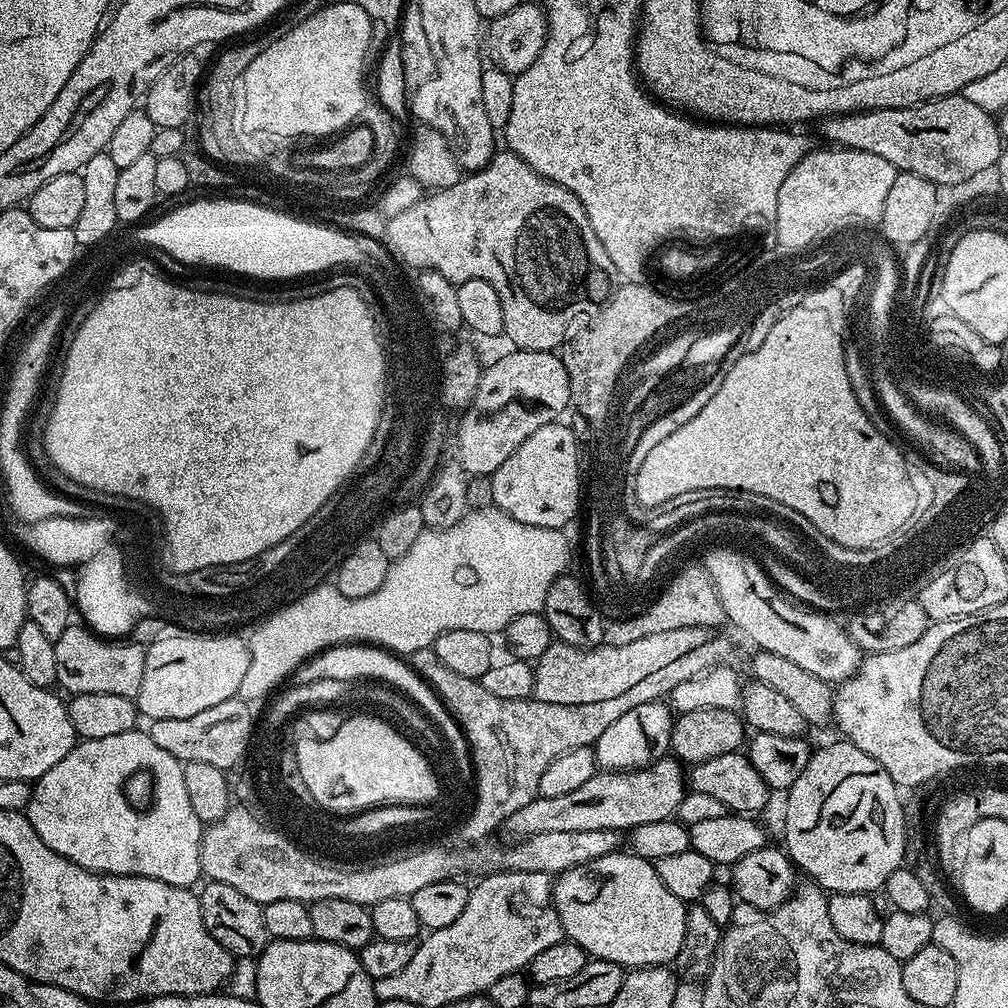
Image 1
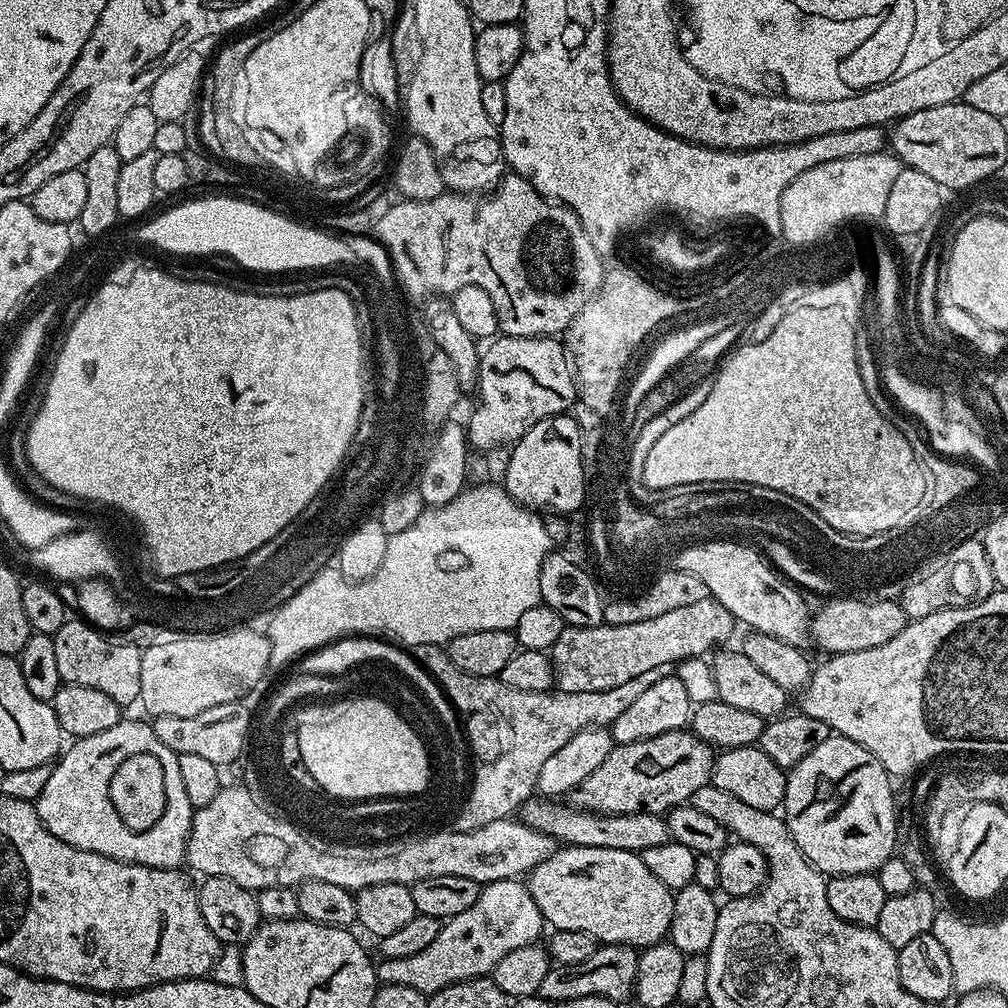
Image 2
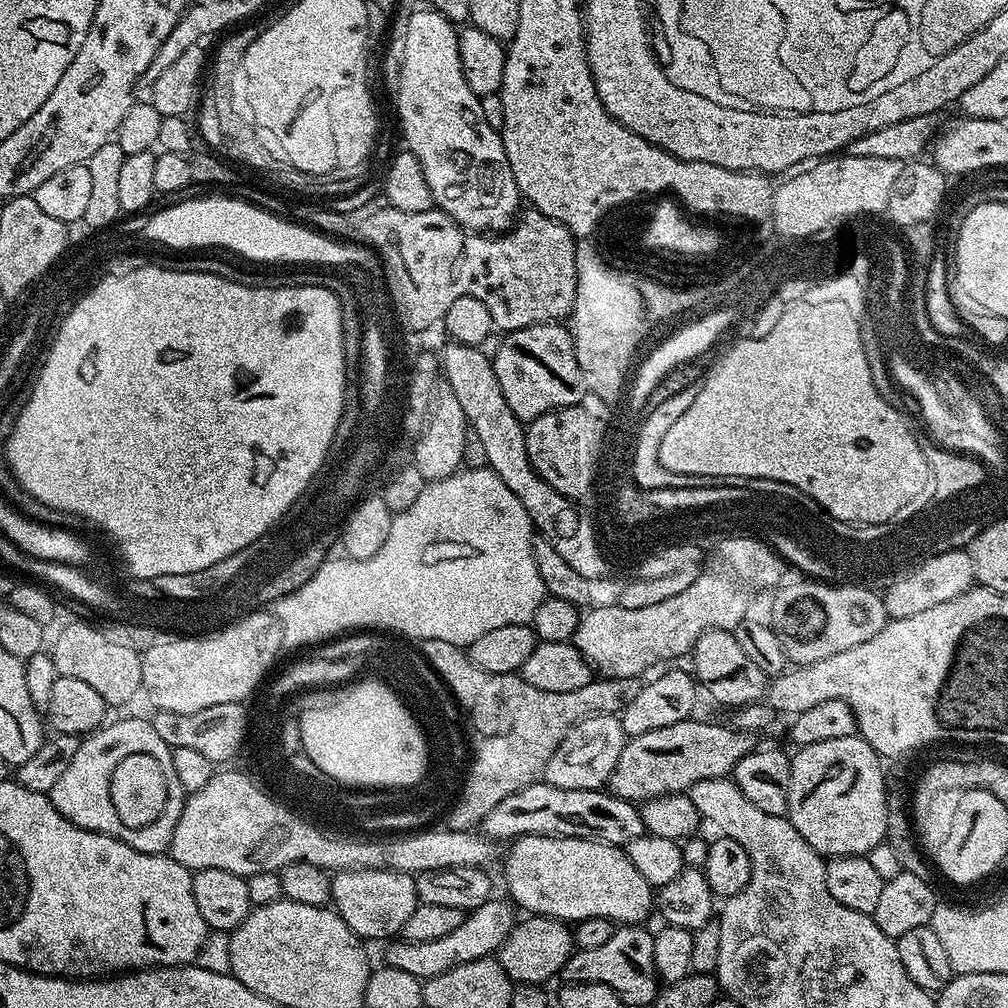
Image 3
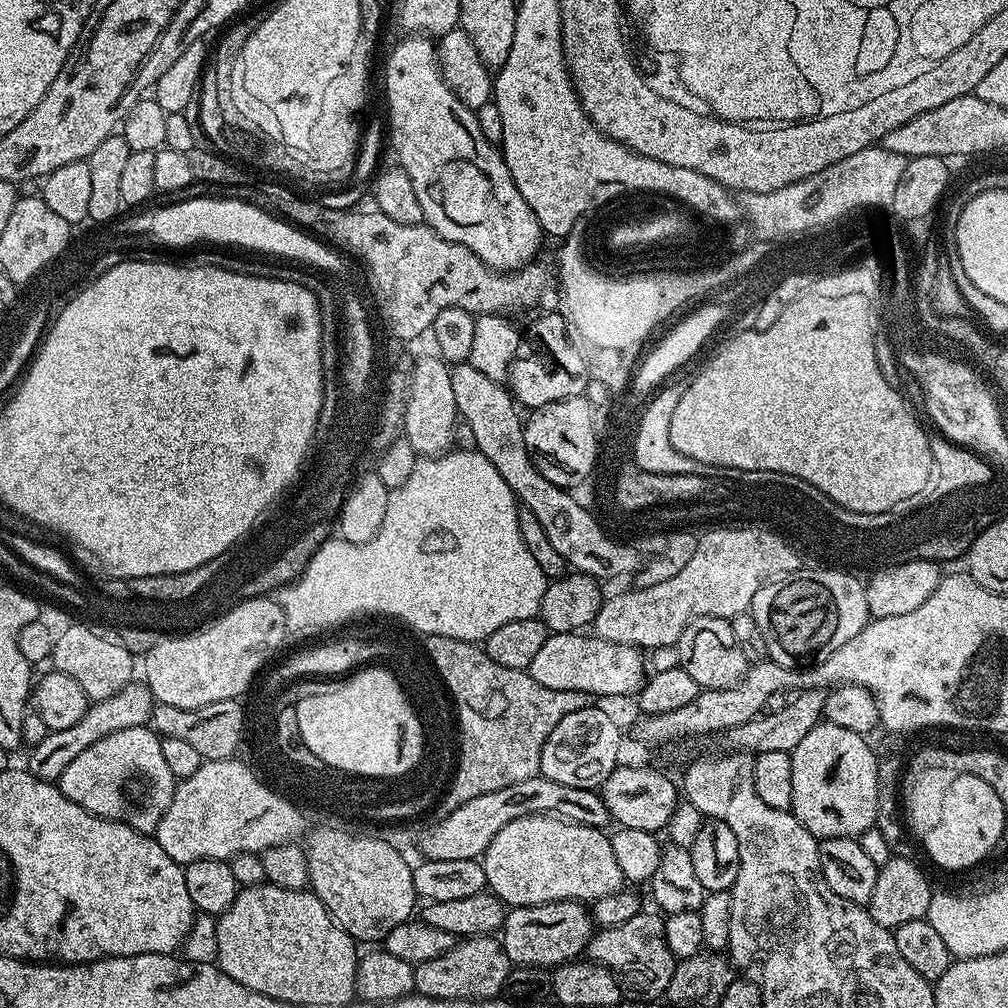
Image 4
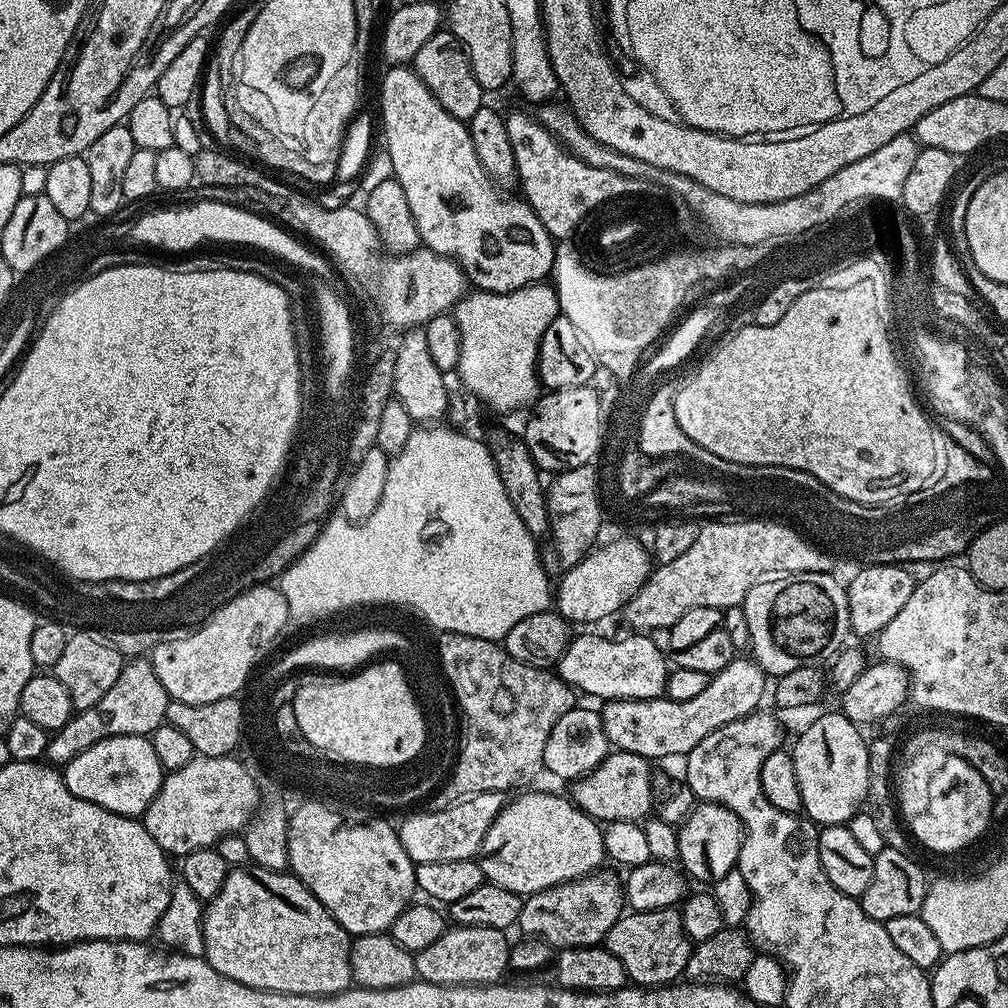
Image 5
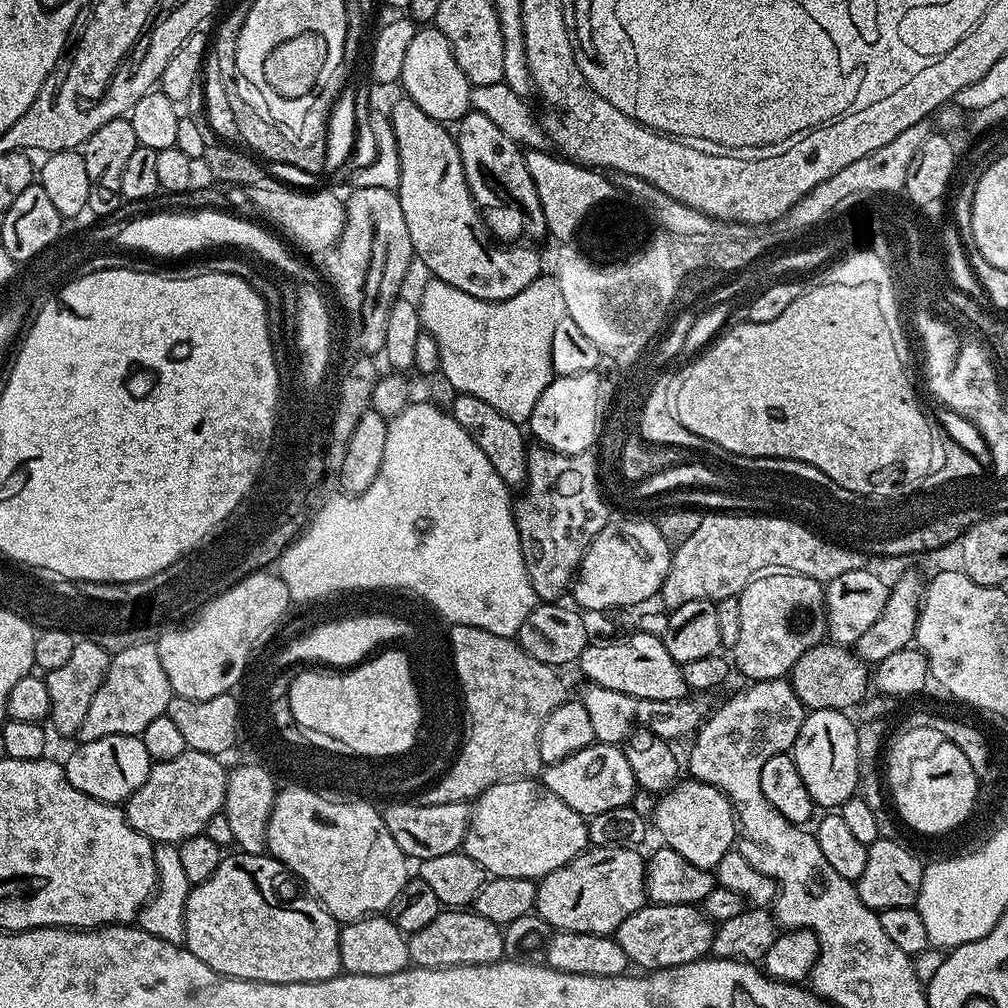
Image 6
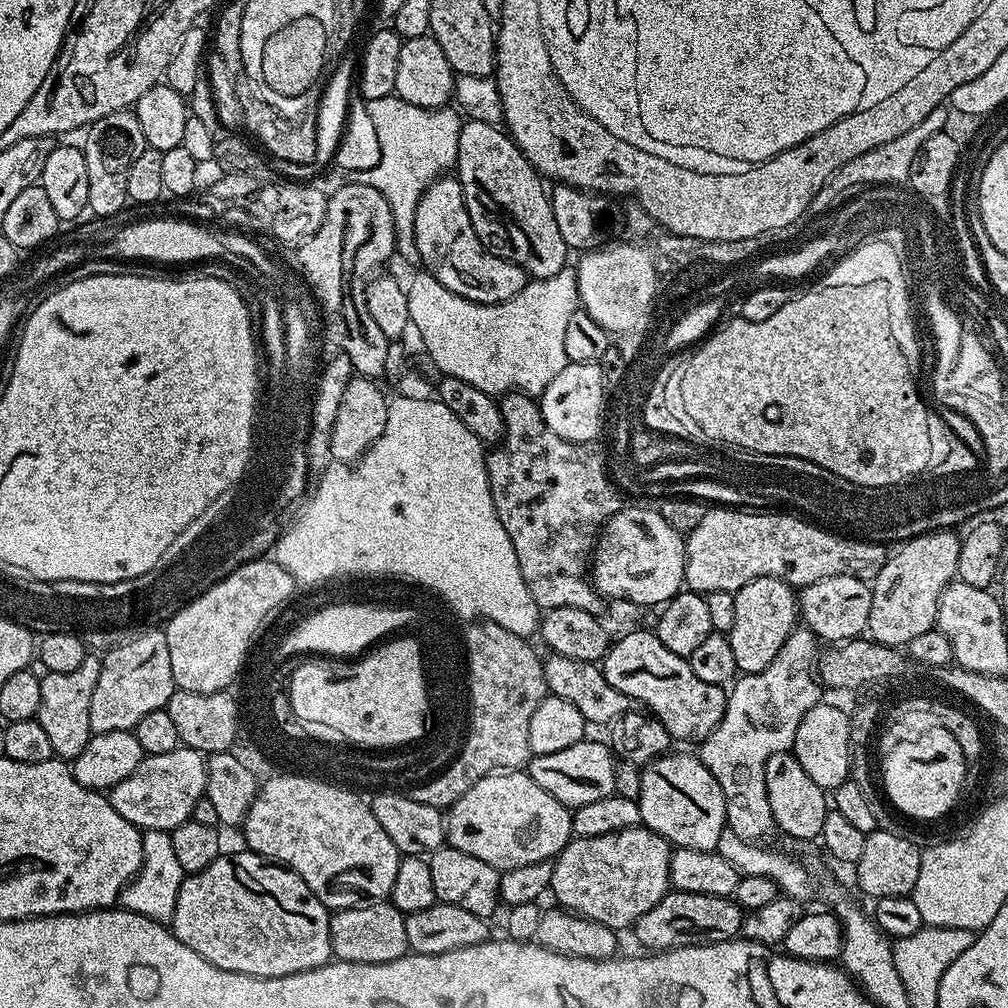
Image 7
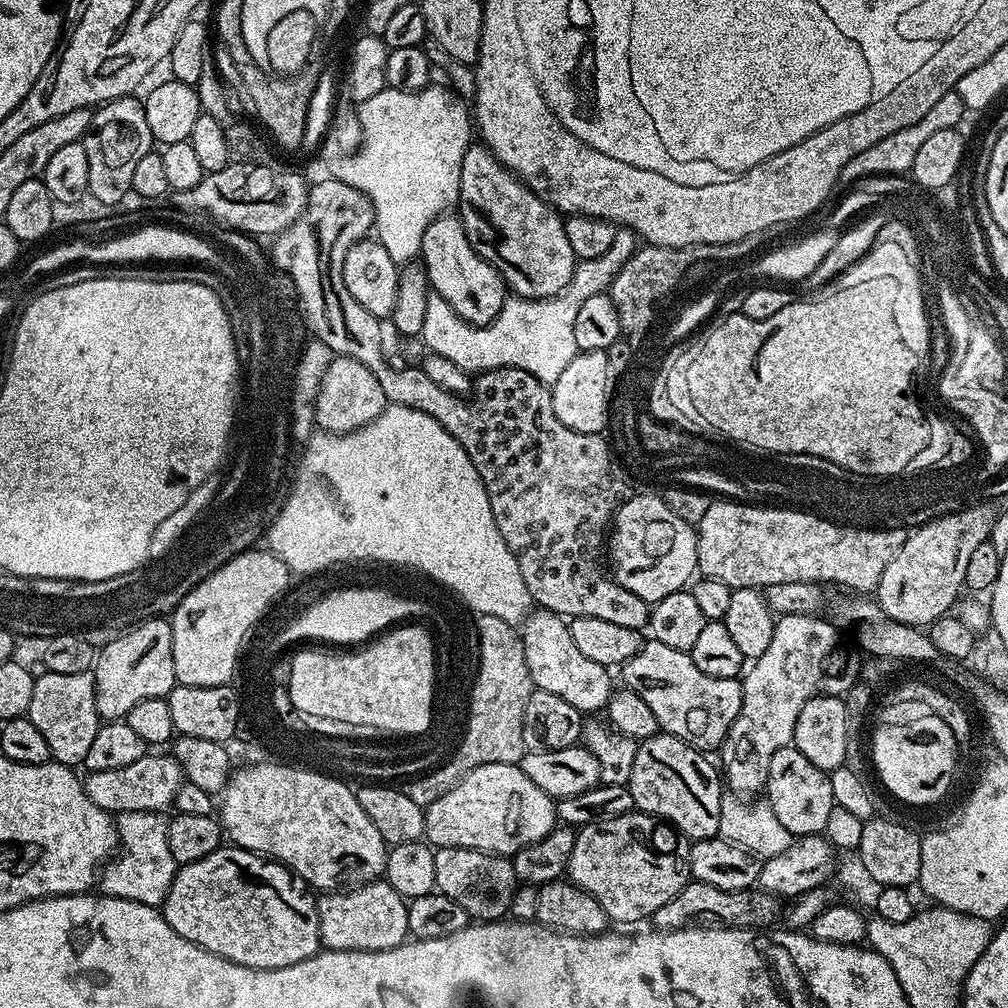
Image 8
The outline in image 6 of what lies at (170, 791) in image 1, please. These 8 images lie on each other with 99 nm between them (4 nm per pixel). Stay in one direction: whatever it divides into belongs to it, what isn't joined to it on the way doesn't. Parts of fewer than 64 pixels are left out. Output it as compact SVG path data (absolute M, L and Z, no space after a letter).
M114 734L98 738L94 742L77 743L77 748L63 761L64 773L70 782L82 794L98 798L107 804L123 805L146 782L154 761L146 754L146 746L140 736Z

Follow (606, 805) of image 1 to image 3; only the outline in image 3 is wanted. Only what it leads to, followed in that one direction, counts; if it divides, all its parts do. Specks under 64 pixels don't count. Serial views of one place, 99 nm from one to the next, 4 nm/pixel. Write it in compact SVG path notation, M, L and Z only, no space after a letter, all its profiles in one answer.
M696 719L674 722L674 726L662 726L662 730L650 730L646 734L631 737L625 743L618 766L614 766L612 777L607 782L612 795L621 796L623 800L643 802L651 796L687 793L694 782L728 776L738 761L757 747L757 737L751 732L728 722L711 724L708 720Z

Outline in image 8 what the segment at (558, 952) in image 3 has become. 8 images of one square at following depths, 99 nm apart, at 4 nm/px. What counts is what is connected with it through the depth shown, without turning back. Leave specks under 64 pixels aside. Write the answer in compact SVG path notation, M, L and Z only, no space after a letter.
M633 810L606 818L598 822L583 825L576 833L574 850L570 853L567 879L577 884L586 894L590 894L606 910L609 921L620 924L636 924L639 920L647 921L656 913L658 906L666 906L682 886L690 883L688 861L683 855L675 856L672 852L655 852L652 849L653 817L647 812Z

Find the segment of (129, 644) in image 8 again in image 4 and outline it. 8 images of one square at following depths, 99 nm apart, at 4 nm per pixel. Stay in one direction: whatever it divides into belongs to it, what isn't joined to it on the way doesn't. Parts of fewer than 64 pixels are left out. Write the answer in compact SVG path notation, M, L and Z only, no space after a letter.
M143 682L130 683L110 698L89 703L86 714L82 714L82 718L74 722L74 726L66 730L49 732L46 738L42 738L42 742L31 745L29 752L32 753L28 756L28 764L26 763L27 771L39 780L59 781L62 770L66 770L66 766L74 758L78 758L82 750L98 742L106 734L114 734L114 730L145 727L152 719L153 707L152 691Z

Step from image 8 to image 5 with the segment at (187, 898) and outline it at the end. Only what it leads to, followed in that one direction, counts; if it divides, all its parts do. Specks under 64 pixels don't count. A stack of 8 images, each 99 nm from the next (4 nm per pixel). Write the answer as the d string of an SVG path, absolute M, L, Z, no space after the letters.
M236 866L229 871L226 882L222 882L222 890L214 899L207 901L204 910L204 954L203 959L218 970L226 978L230 978L239 984L245 984L251 988L257 988L263 992L281 992L282 994L294 994L295 996L333 996L339 992L348 991L352 984L352 971L350 970L350 950L352 949L353 937L349 936L347 930L336 921L318 902L318 898L309 890L298 877L292 875L291 871L271 872L265 868L255 866Z

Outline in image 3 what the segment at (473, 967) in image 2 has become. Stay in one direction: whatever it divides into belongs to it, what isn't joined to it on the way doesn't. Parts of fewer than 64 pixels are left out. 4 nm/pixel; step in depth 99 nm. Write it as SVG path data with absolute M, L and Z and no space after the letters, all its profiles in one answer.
M490 898L481 908L465 915L462 926L458 926L451 934L442 938L434 938L434 942L410 942L403 938L396 938L387 945L383 963L394 970L406 970L406 974L419 976L426 981L432 976L442 974L462 962L474 962L483 956L493 955L499 949L500 943L508 936L514 923L511 903Z

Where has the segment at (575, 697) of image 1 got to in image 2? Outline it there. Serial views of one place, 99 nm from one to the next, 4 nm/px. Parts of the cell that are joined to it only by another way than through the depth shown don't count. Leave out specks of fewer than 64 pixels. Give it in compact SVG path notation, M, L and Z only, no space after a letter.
M709 598L699 600L690 606L680 606L678 610L670 610L667 614L658 614L658 618L650 618L646 622L634 622L630 626L614 626L599 624L589 628L565 627L558 634L558 642L550 649L554 684L562 692L593 692L594 690L610 690L614 686L622 686L622 682L630 682L630 678L638 678L638 674L646 674L646 670L654 670L663 664L679 665L681 660L703 657L711 648L719 649L732 636L734 621L726 606Z

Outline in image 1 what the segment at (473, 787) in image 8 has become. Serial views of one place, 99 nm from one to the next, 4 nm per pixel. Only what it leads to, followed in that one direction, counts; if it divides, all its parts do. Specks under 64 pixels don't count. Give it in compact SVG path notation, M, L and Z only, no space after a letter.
M617 850L611 856L594 858L594 862L586 862L560 873L555 877L552 895L558 918L564 922L565 937L580 944L593 960L616 962L625 970L658 966L661 963L668 966L675 961L676 953L682 950L688 928L684 916L688 913L689 905L666 890L662 878L658 878L653 861L634 856L631 851Z

